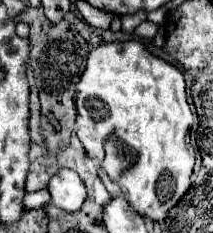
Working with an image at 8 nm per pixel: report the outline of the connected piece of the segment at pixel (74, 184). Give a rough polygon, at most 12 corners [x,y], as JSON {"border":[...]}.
{"border":[[61,167],[47,185],[51,201],[77,211],[85,201],[81,177]]}

